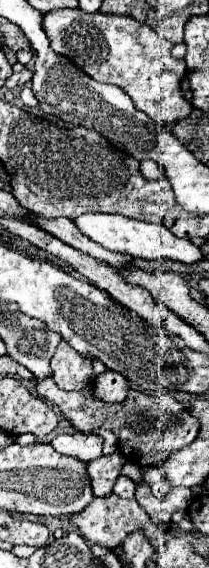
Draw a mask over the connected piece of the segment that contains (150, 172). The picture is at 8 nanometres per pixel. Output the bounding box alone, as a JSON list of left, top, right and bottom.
[141,160,163,180]

